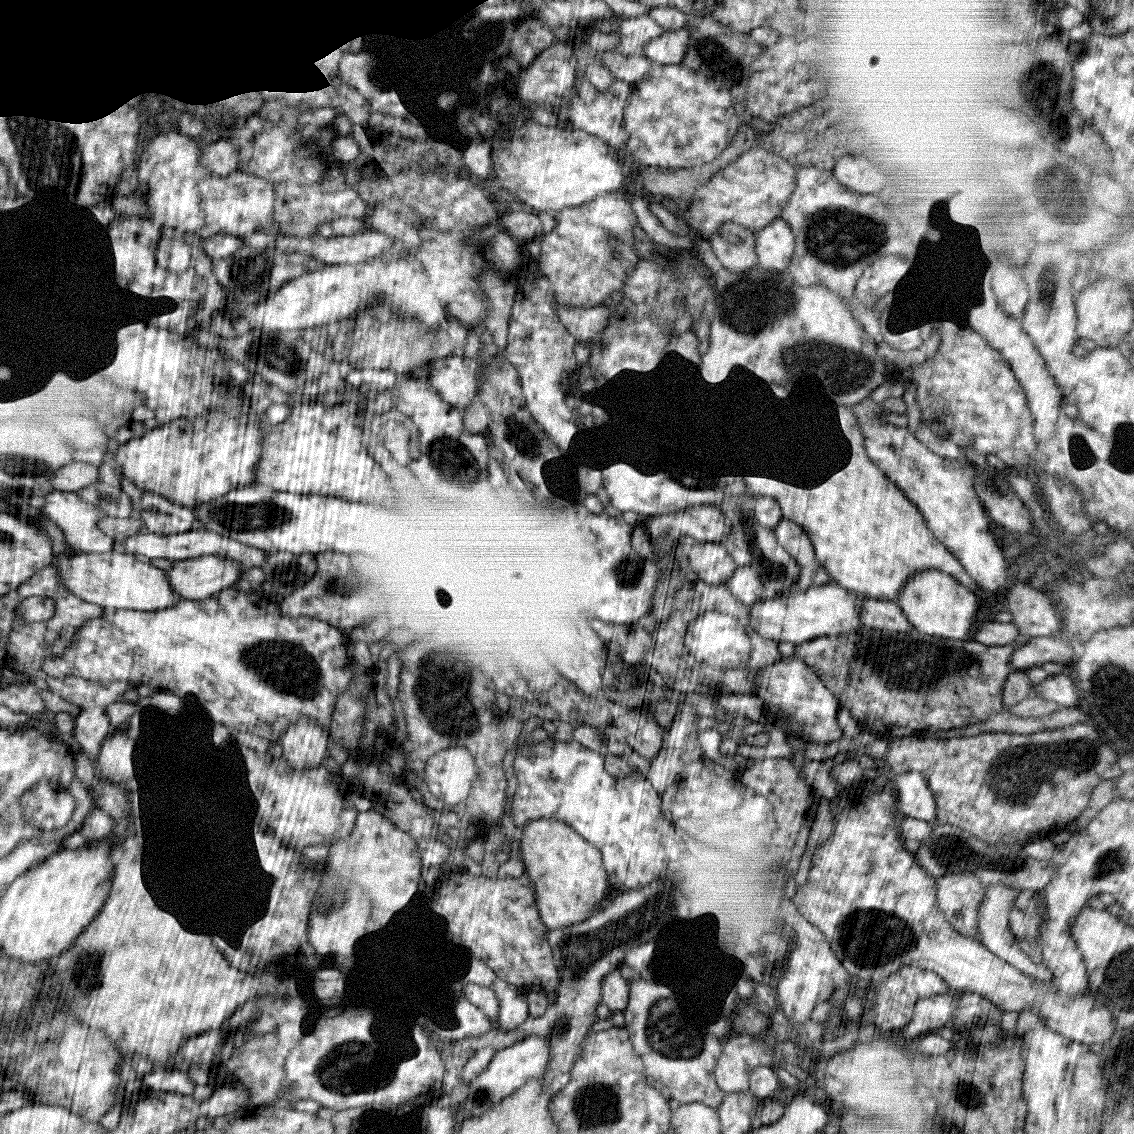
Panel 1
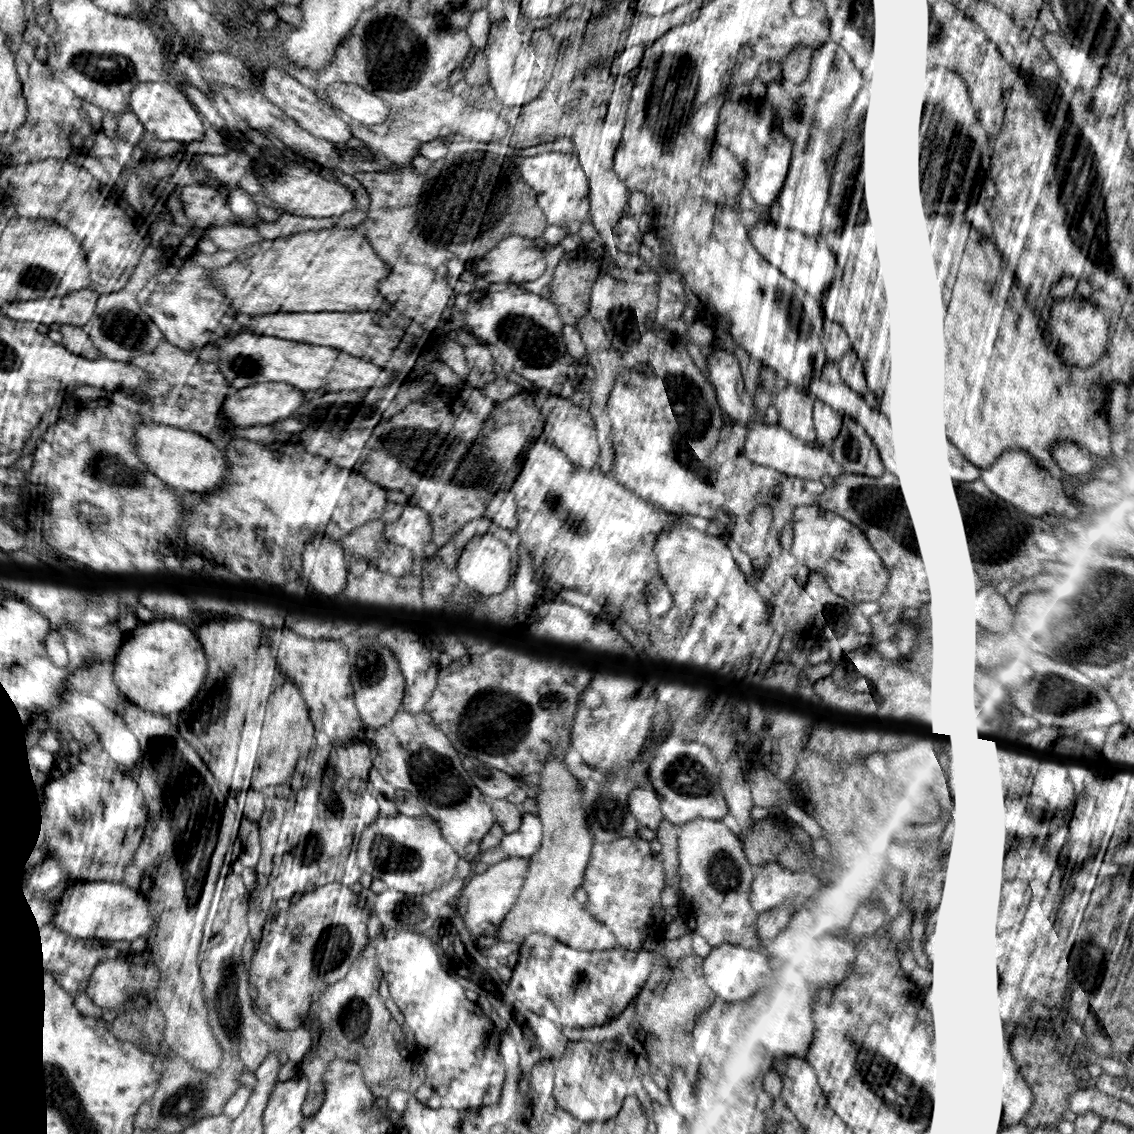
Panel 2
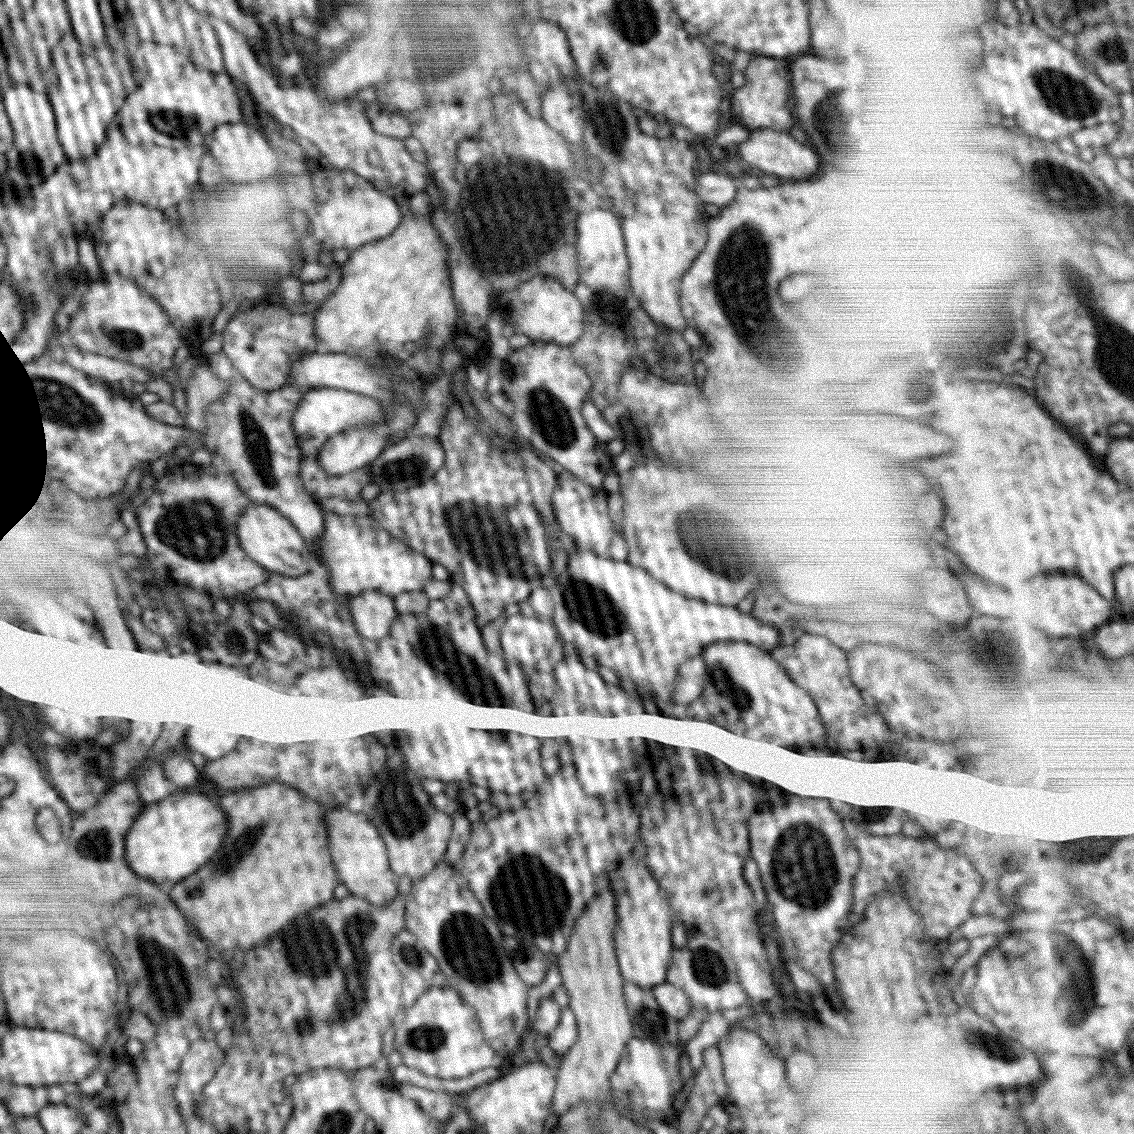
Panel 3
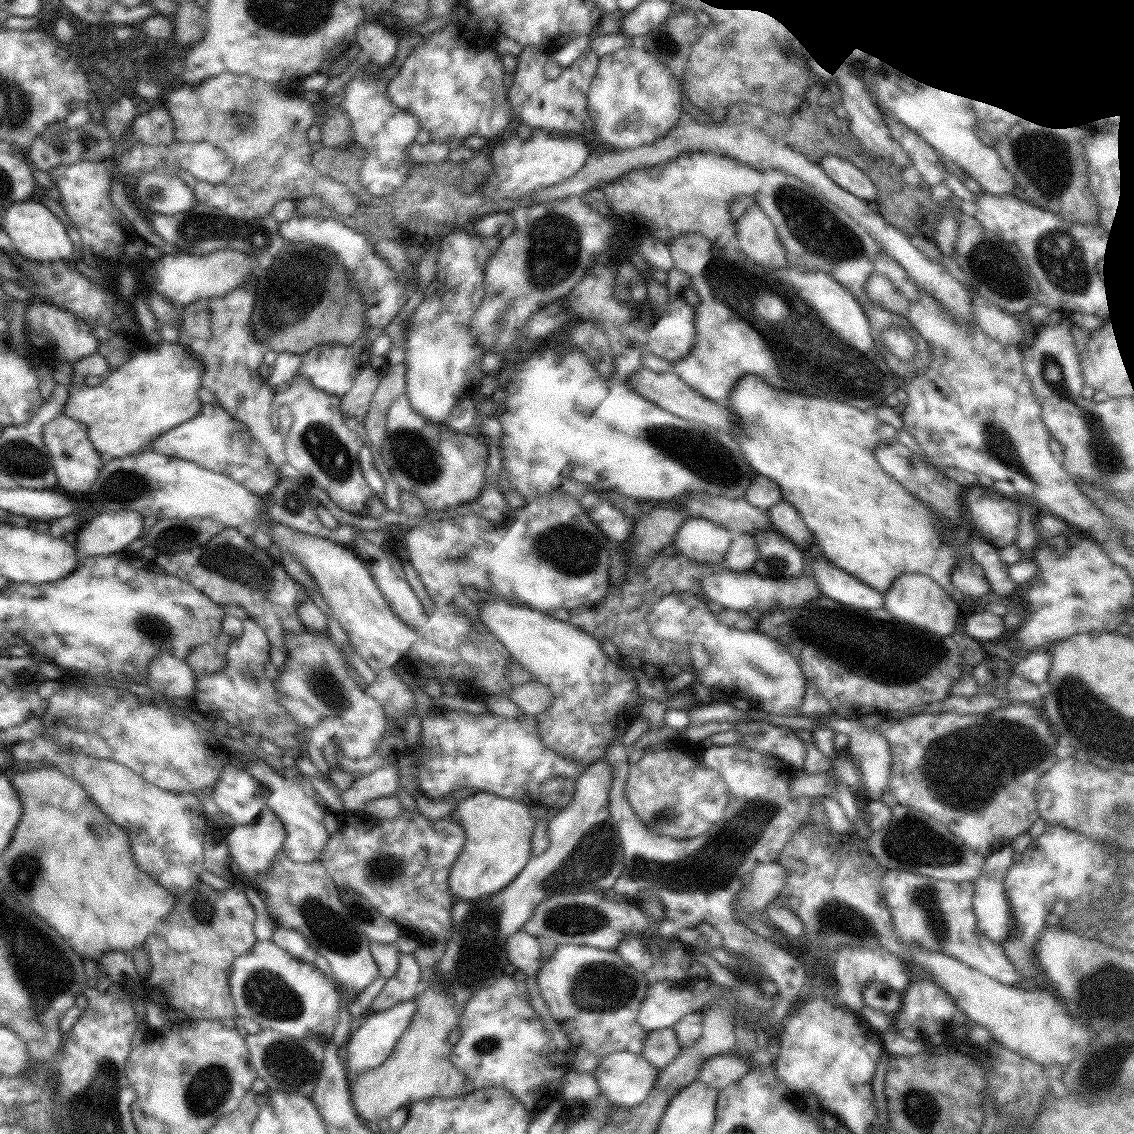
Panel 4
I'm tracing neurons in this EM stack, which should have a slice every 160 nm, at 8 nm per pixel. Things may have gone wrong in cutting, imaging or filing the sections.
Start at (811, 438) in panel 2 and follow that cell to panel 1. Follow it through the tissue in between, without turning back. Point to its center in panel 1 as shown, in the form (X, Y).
(709, 562)

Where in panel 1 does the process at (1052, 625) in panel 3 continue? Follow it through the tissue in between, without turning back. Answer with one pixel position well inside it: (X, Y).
(936, 603)

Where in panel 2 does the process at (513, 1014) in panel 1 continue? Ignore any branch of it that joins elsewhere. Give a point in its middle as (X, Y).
(525, 843)

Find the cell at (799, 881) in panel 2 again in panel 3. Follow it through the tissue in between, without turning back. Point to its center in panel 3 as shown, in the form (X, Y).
(800, 1070)

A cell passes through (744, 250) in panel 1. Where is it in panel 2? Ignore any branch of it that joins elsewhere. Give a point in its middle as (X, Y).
(795, 66)

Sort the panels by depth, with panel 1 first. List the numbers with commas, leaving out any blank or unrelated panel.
1, 4, 2, 3

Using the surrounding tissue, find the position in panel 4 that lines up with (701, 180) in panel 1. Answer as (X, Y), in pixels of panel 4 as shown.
(652, 161)

